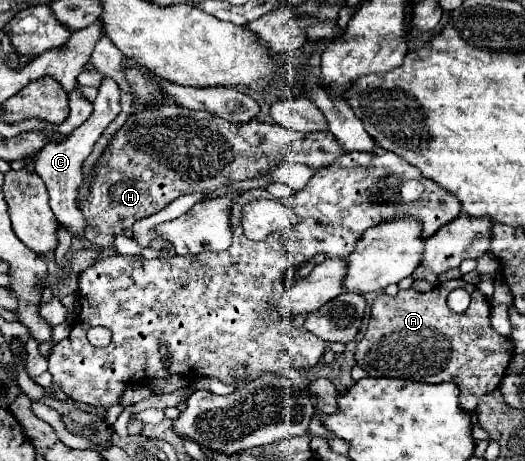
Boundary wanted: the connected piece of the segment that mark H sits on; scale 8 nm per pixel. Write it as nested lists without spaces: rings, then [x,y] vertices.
[[[158,104],[158,108],[150,106],[128,116],[124,126],[114,134],[112,142],[104,148],[102,156],[92,168],[88,198],[80,204],[83,216],[86,216],[88,224],[93,226],[92,231],[85,231],[85,237],[98,248],[114,248],[114,238],[118,234],[128,232],[136,220],[164,210],[178,196],[190,192],[212,194],[230,182],[258,176],[262,168],[270,168],[274,166],[274,162],[300,162],[308,164],[310,168],[322,168],[326,164],[332,164],[340,154],[342,148],[338,148],[332,132],[304,134],[282,128],[280,124],[262,124],[256,120],[234,124],[210,112],[190,110],[178,104]]]

